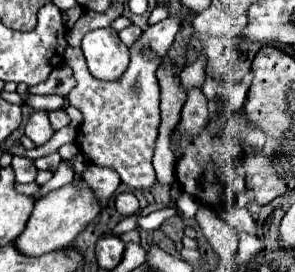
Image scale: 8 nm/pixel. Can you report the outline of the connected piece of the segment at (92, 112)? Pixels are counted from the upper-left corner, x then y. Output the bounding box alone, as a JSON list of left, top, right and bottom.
[68,18,180,190]

